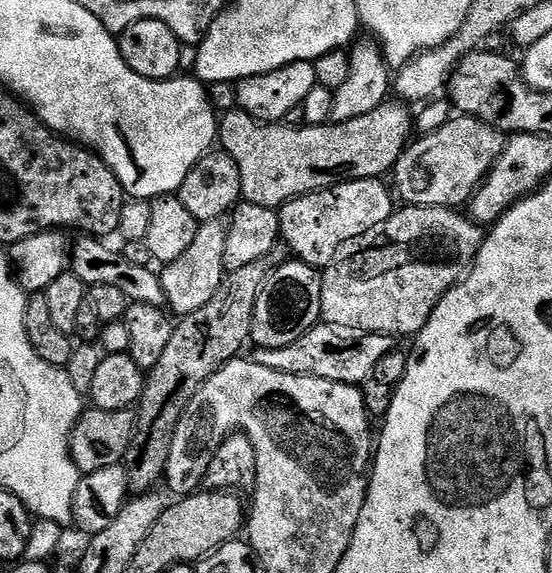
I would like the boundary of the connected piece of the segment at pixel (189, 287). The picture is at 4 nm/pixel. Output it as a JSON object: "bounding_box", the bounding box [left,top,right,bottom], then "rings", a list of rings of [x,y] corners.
{"bounding_box":[159,218,229,316],"rings":[[[225,218],[207,220],[198,225],[195,240],[191,240],[191,248],[179,256],[179,260],[168,263],[160,271],[159,277],[163,284],[165,301],[174,315],[184,316],[203,308],[215,290],[219,288],[222,278],[226,275],[225,249],[227,248],[227,232],[229,227]]]}

